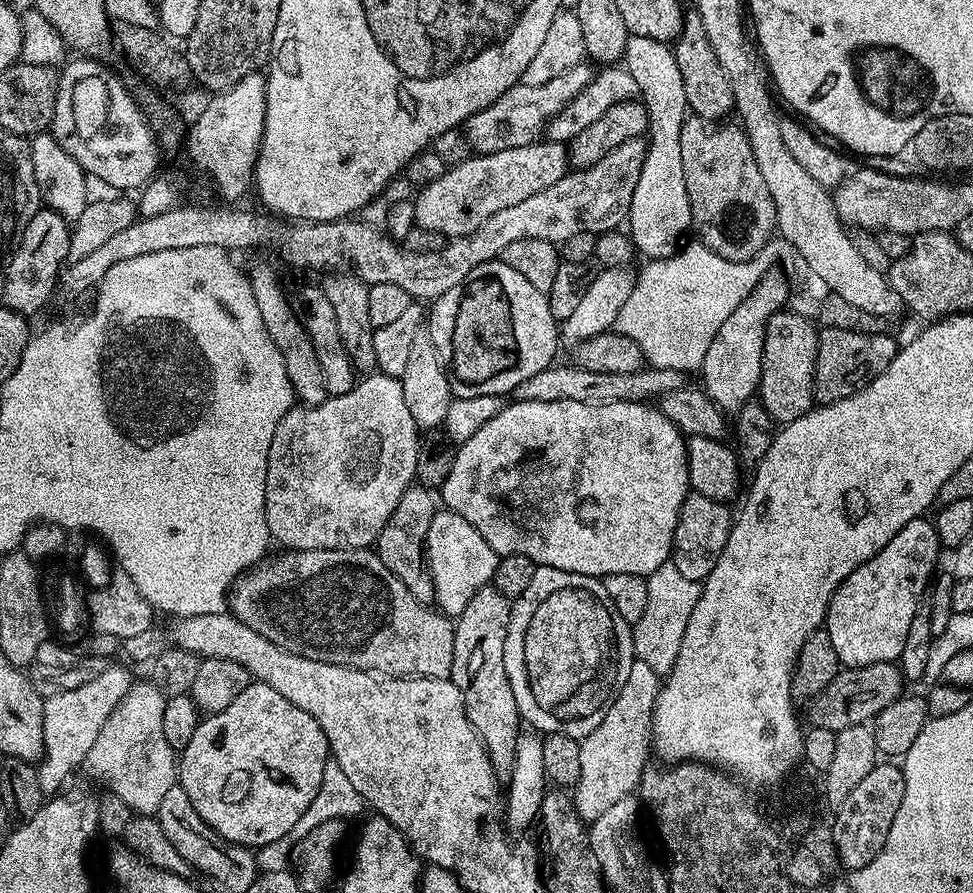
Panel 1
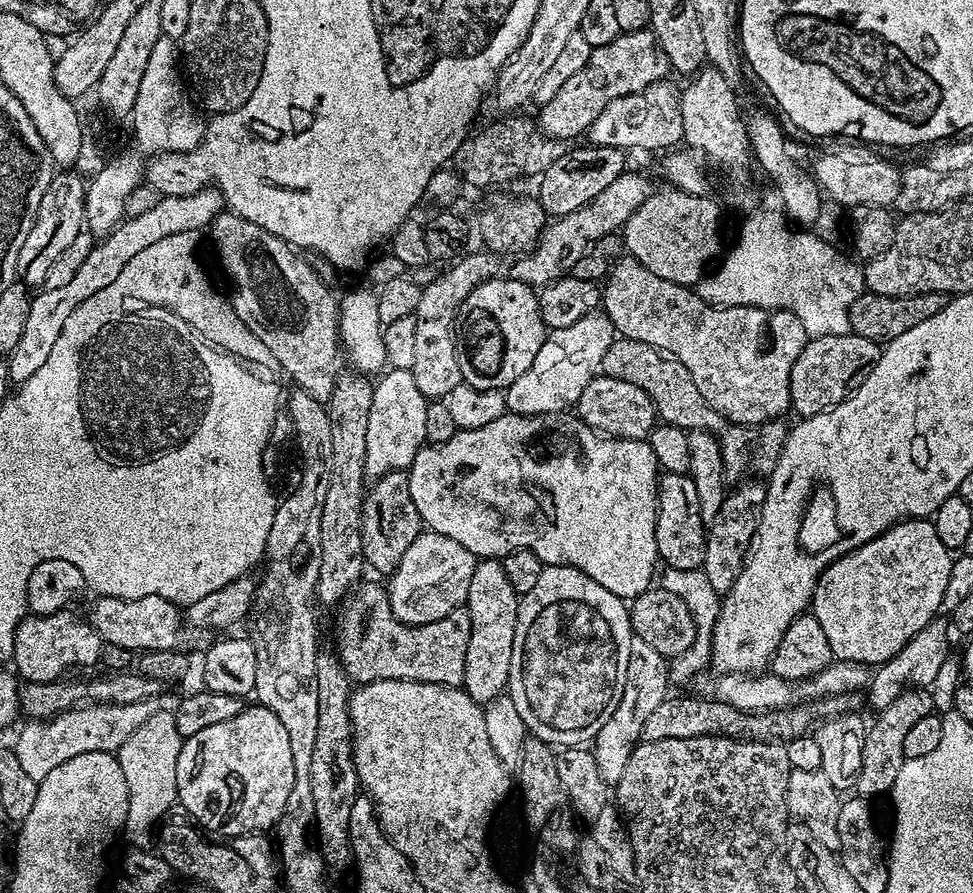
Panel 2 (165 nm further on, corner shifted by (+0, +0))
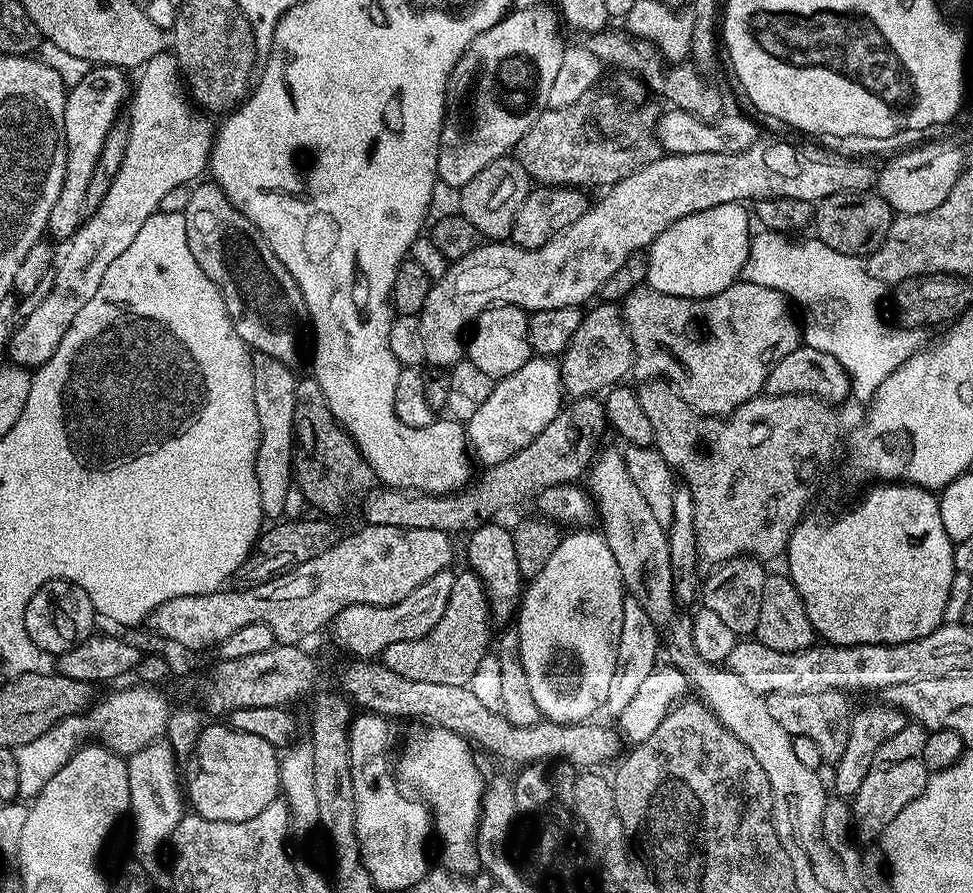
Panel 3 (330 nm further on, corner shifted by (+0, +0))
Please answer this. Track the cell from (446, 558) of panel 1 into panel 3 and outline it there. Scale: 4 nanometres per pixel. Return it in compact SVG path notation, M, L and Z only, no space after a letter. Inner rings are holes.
M451 571L434 574L418 590L406 594L402 602L390 606L370 606L369 604L355 604L346 606L332 621L330 633L348 652L353 652L356 658L376 658L384 653L386 646L394 642L417 640L425 636L428 631L442 618L442 610L446 610L446 602L450 602L450 590L454 586L454 575Z

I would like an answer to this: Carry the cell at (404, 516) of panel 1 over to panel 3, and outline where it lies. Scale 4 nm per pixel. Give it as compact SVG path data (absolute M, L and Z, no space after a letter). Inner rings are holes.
M314 378L307 379L297 379L294 390L294 438L296 439L296 447L292 449L294 484L298 492L301 492L314 507L321 508L324 511L321 513L328 514L331 508L339 506L340 500L348 500L351 496L360 498L373 491L377 479L372 467L364 461L362 454L356 449L356 441L334 418L326 394L322 394L322 386L318 386Z

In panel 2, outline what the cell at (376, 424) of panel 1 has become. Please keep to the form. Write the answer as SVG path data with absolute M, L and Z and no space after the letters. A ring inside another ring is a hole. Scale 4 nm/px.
M388 368L375 381L370 422L366 422L364 471L369 477L379 478L388 472L411 468L414 458L426 444L428 406L429 401L422 394L422 390L418 390L418 385L414 383L412 373L407 368Z

